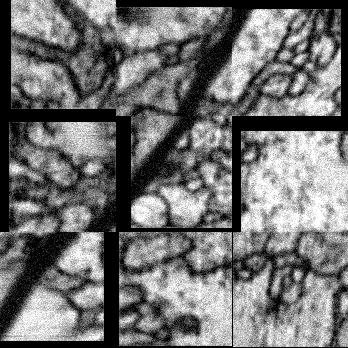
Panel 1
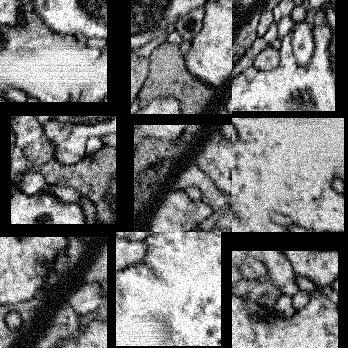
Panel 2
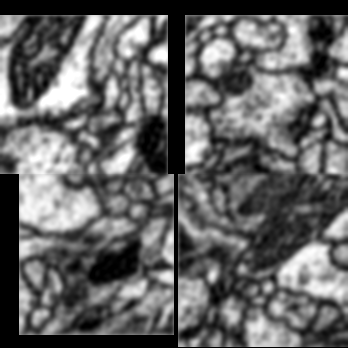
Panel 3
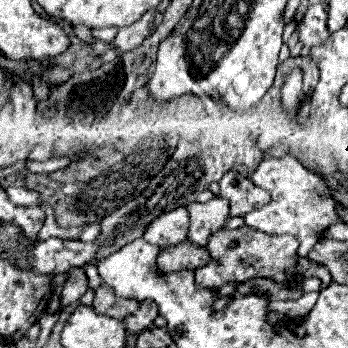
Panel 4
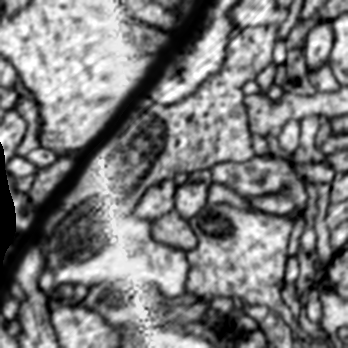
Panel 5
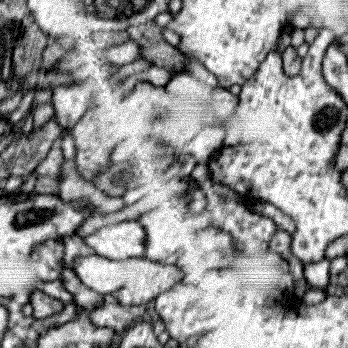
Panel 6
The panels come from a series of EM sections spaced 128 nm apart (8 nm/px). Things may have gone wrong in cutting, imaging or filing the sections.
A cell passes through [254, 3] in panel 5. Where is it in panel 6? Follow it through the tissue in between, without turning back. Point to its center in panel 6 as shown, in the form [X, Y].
[336, 66]

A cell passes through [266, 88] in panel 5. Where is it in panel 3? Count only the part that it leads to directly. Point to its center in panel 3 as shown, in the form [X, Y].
[112, 91]

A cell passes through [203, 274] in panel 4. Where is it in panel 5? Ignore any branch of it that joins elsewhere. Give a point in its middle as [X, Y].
[241, 255]

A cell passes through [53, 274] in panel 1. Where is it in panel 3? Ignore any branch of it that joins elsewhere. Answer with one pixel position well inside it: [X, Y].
[298, 311]

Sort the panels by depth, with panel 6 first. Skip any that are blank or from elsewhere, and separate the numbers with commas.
6, 2, 1, 4, 3, 5

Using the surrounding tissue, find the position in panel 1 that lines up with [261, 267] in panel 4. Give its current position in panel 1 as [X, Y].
[250, 256]

